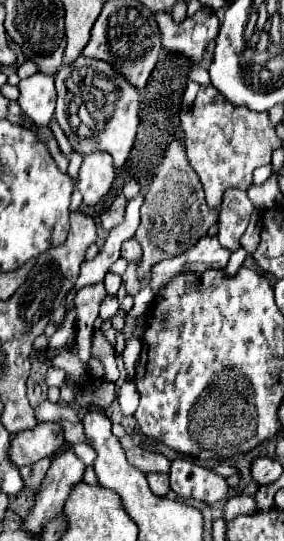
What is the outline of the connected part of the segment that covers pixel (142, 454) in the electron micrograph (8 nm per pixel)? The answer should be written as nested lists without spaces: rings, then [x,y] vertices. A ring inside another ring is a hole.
[[[113,424],[113,434],[119,438],[129,464],[133,464],[137,470],[149,474],[149,472],[169,472],[169,460],[163,454],[151,452],[151,450],[143,450],[139,446],[133,444],[131,436],[125,432],[125,428],[121,424]]]

